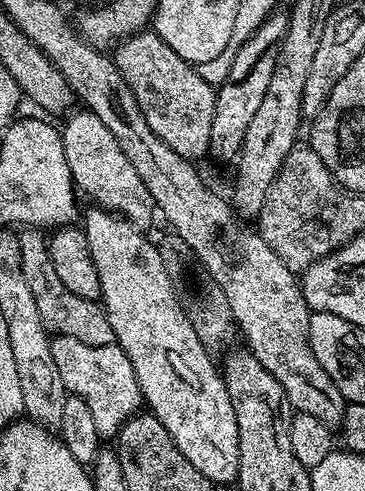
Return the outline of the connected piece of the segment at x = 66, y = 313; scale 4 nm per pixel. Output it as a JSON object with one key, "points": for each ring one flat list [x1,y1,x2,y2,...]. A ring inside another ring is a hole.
{"points":[[24,227,18,233,21,245,21,269,34,295,35,306,49,334,58,337,78,339,81,343,90,343,90,347,106,347,115,342,114,327,110,327,110,319,106,319,103,304,82,299,82,295,74,295,66,291,66,286,58,280,54,271,54,263,50,263,48,237,39,228]]}

